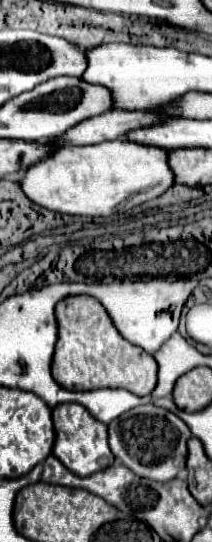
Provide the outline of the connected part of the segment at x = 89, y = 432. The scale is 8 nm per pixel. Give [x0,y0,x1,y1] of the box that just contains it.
[52,403,114,477]

